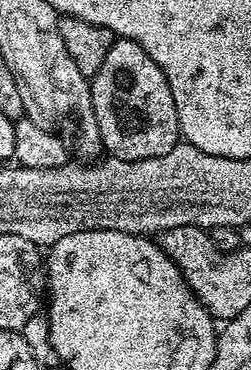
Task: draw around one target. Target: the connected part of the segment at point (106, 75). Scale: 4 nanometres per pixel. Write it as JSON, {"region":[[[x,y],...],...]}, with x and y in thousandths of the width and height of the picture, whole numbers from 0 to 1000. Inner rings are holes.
{"region":[[[458,103],[446,132],[430,132],[430,154],[414,154],[414,176],[359,214],[359,270],[382,316],[390,368],[406,376],[406,408],[442,430],[478,435],[574,435],[590,424],[653,424],[653,414],[685,414],[685,403],[717,381],[709,319],[701,316],[701,273],[685,273],[685,241],[669,241],[669,208],[590,154],[590,143],[542,111]]]}

